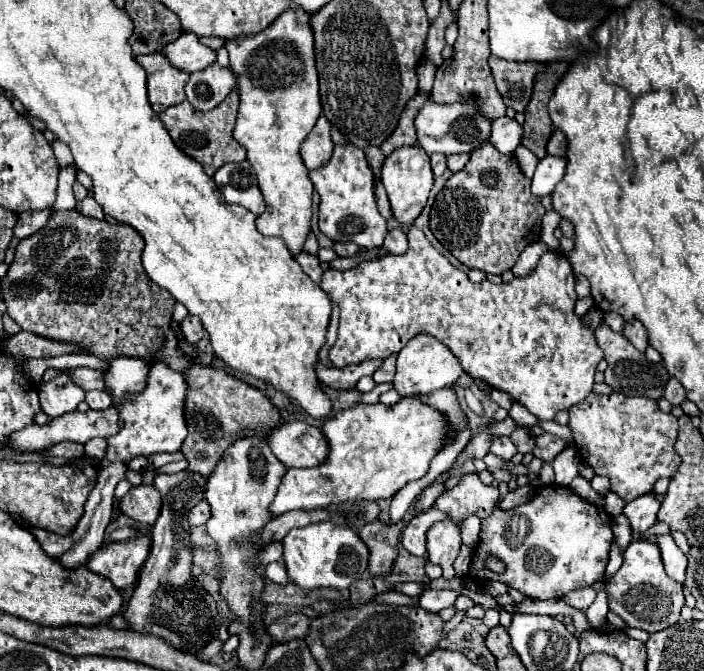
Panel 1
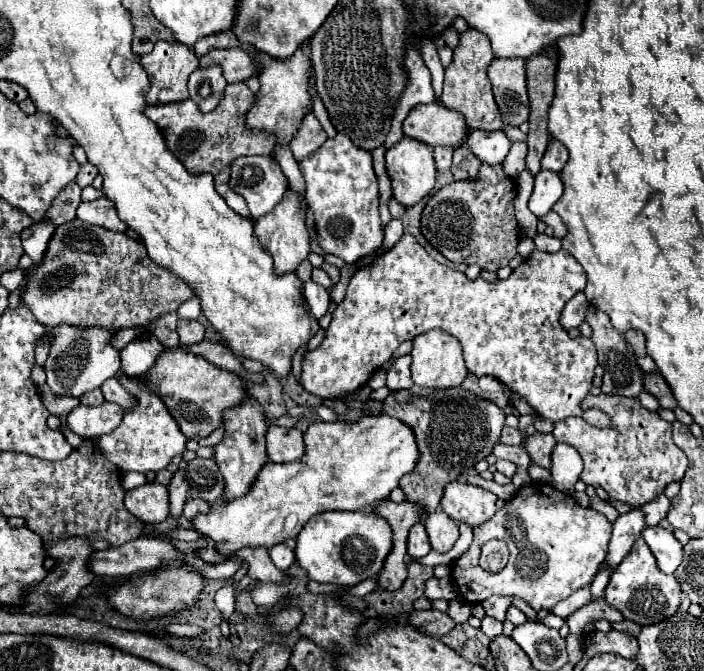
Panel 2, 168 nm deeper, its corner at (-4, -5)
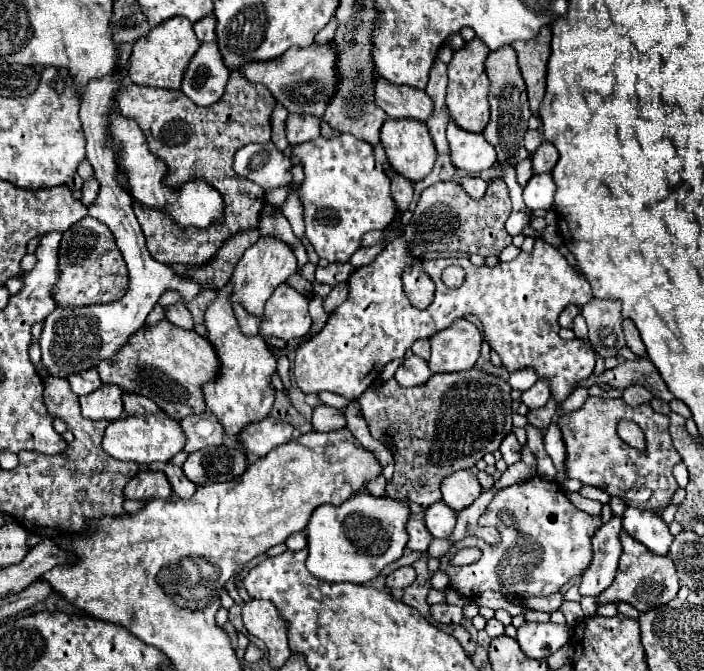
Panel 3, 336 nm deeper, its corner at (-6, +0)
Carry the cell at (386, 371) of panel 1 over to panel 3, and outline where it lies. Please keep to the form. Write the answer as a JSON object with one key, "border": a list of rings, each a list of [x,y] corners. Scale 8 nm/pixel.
{"border":[[[410,356],[410,358],[406,358],[406,360],[400,364],[400,368],[396,370],[396,376],[394,376],[394,378],[398,380],[400,386],[412,388],[412,386],[424,384],[430,376],[432,376],[432,372],[430,372],[426,360],[418,358],[418,356]]]}

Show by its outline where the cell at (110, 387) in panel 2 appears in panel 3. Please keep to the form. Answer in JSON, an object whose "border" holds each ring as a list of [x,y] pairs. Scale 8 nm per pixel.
{"border":[[[124,394],[124,412],[128,416],[138,416],[138,414],[158,414],[160,408],[154,400],[138,394]]]}

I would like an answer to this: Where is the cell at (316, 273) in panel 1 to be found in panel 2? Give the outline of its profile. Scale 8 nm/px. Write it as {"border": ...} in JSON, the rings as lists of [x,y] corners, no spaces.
{"border":[[[312,279],[306,281],[304,283],[304,299],[306,299],[306,303],[308,303],[308,307],[316,319],[322,319],[326,315],[328,305],[330,305],[330,297],[322,285],[314,283]]]}

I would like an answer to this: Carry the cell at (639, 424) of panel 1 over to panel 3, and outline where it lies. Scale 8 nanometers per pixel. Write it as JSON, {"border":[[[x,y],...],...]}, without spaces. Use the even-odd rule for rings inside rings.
{"border":[[[590,396],[586,404],[570,414],[564,414],[558,420],[562,430],[564,446],[566,446],[566,474],[568,478],[576,478],[582,484],[596,486],[610,496],[622,498],[628,506],[640,510],[662,512],[666,506],[672,504],[672,496],[678,490],[678,484],[672,476],[672,466],[680,462],[680,454],[672,446],[672,438],[668,432],[668,416],[658,414],[650,408],[650,404],[642,406],[628,406],[622,398],[604,400]],[[620,420],[636,422],[642,432],[646,434],[646,452],[638,452],[616,432]],[[636,492],[646,492],[642,500]],[[634,498],[634,500],[632,500]]]}

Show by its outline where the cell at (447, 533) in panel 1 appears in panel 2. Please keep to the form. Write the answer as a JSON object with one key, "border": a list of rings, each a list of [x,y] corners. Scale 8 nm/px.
{"border":[[[434,511],[426,517],[426,531],[430,537],[430,545],[438,553],[446,553],[454,547],[458,539],[458,523],[450,519],[444,511]]]}

